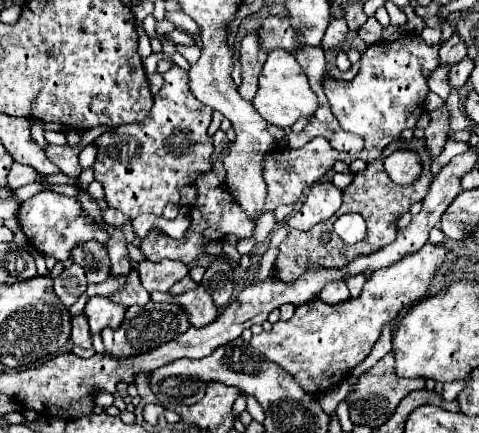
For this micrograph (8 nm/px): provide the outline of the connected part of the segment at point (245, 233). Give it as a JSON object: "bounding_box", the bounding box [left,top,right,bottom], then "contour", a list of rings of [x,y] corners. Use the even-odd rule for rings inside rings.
{"bounding_box":[140,129,256,266],"contour":[[[219,129],[214,134],[212,168],[208,172],[196,174],[196,180],[194,180],[194,188],[198,190],[198,198],[196,198],[196,204],[190,208],[190,226],[188,226],[186,234],[180,240],[174,240],[174,238],[170,238],[164,232],[154,234],[154,230],[150,230],[148,236],[142,240],[142,246],[140,246],[140,250],[142,250],[142,254],[144,254],[146,260],[162,262],[162,260],[168,258],[168,260],[178,260],[178,262],[190,266],[200,256],[206,256],[206,252],[202,248],[208,242],[222,240],[228,234],[234,234],[236,238],[250,238],[250,234],[252,234],[252,230],[256,226],[256,220],[250,218],[250,216],[246,216],[246,212],[238,206],[238,202],[234,202],[234,198],[224,188],[225,170],[222,166],[221,156],[222,150],[226,148],[227,143],[226,133]]]}

